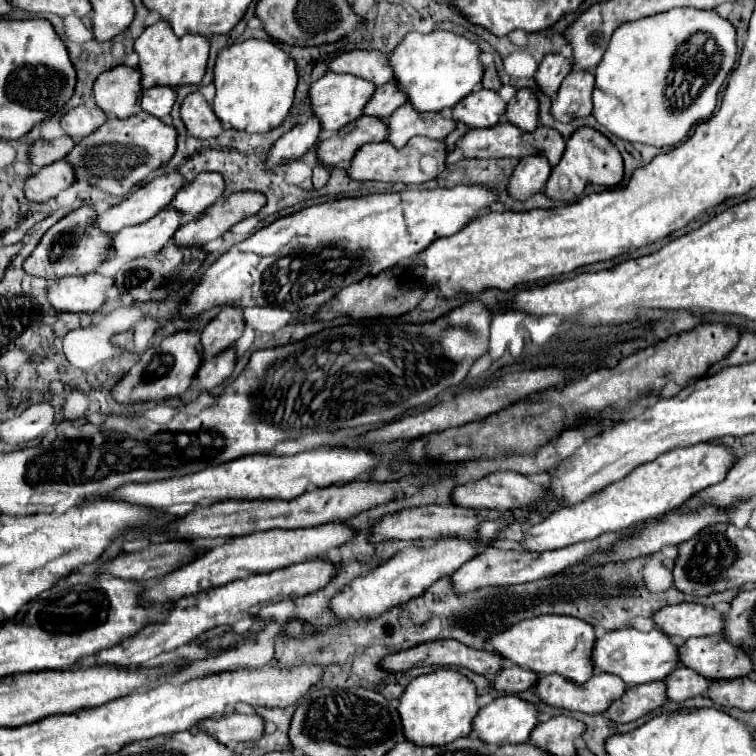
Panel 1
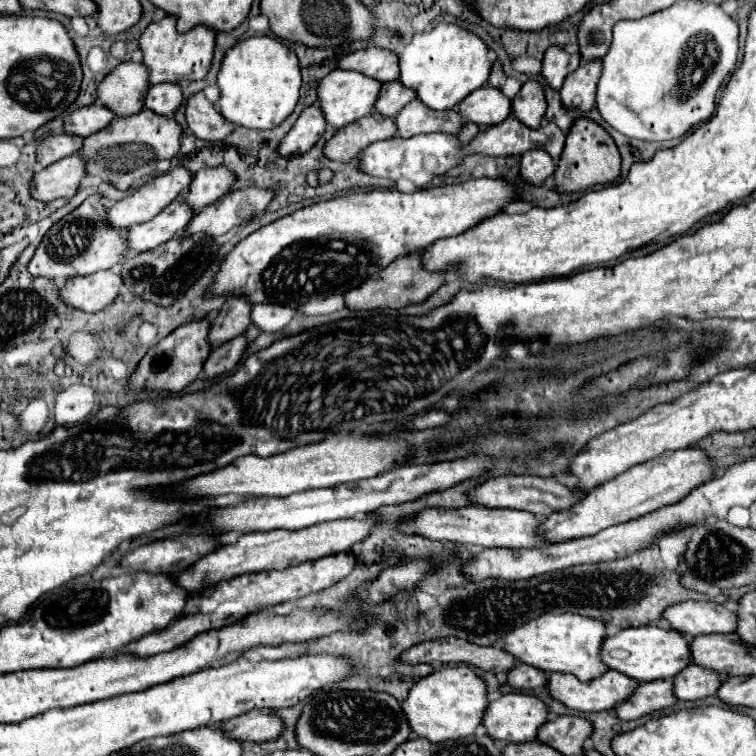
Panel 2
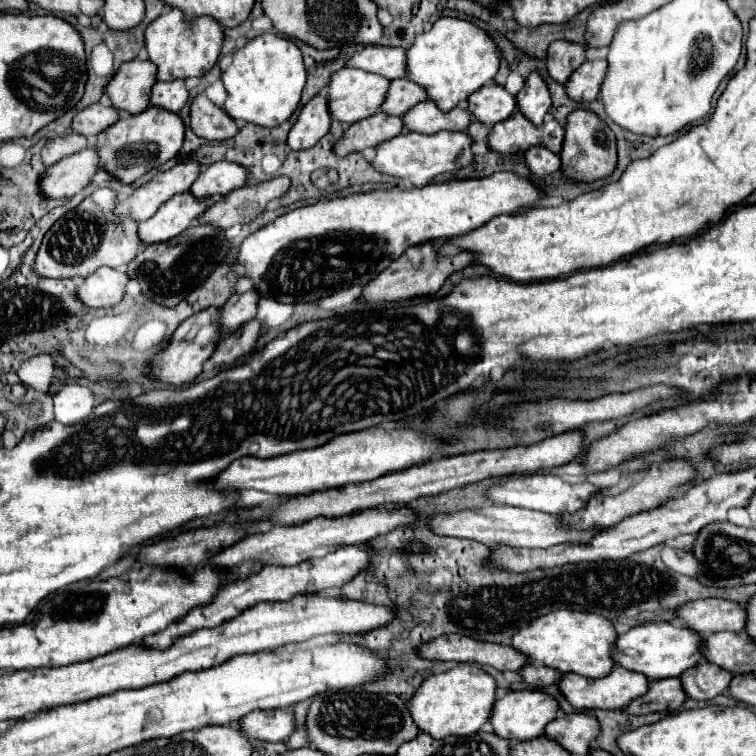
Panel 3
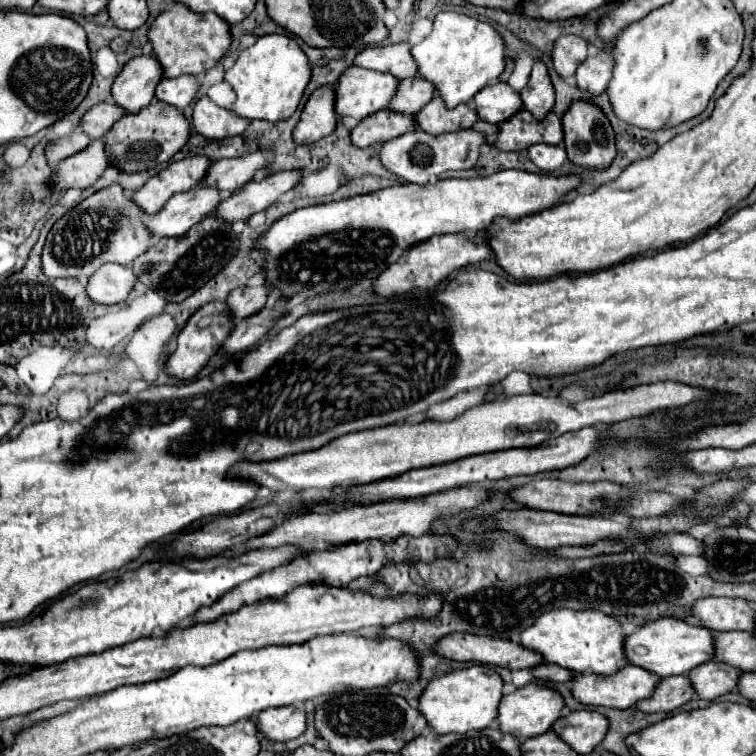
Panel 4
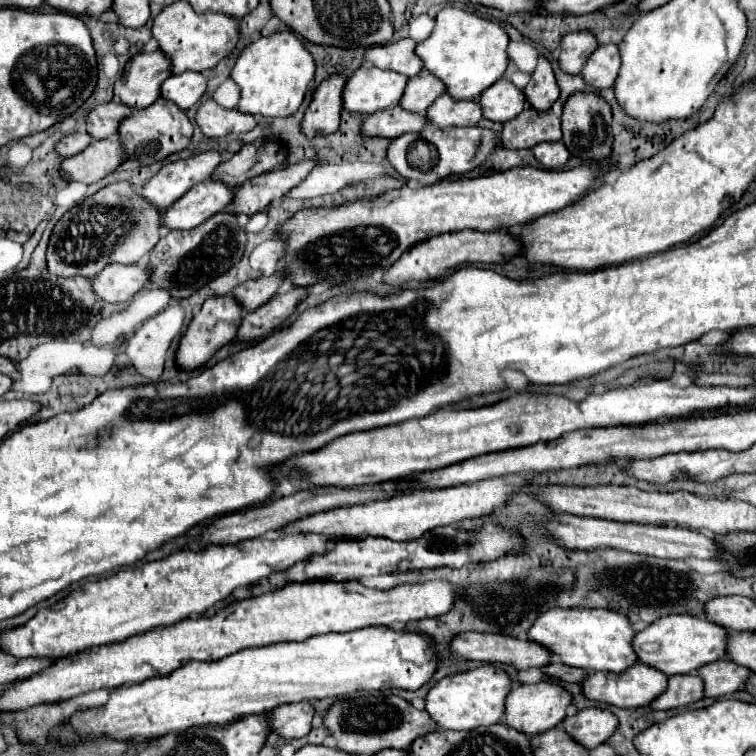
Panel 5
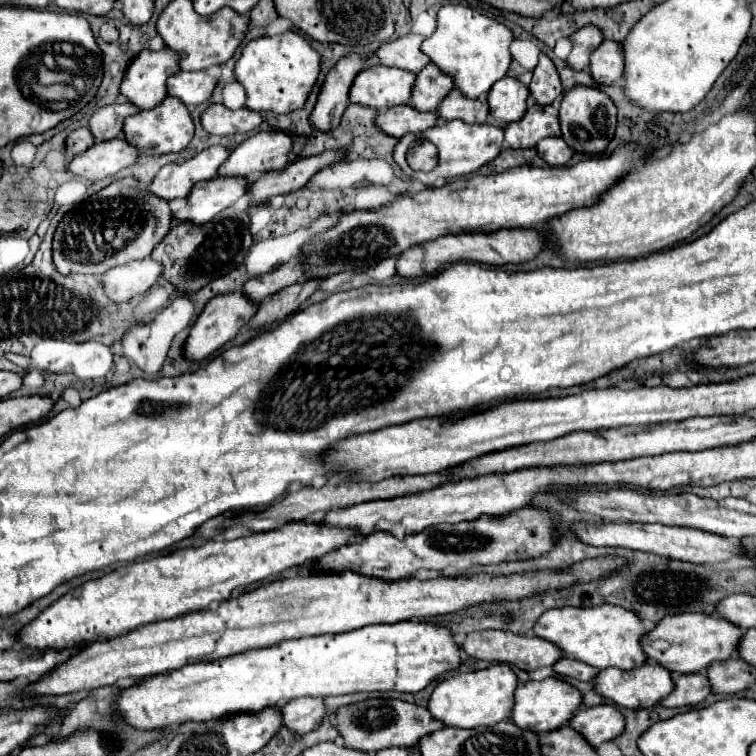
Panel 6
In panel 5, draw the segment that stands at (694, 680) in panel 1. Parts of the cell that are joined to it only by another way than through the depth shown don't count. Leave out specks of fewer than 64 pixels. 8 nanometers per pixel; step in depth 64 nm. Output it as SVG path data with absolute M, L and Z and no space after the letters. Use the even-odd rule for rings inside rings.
M716 660L702 666L698 676L704 680L704 696L720 698L742 690L752 672L740 664L732 664L730 660Z

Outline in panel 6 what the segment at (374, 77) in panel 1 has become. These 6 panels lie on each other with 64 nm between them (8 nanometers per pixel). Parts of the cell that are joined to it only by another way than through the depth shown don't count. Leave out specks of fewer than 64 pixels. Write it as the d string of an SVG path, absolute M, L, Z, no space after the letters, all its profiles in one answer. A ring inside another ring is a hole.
M410 32L408 36L382 44L376 50L376 56L378 56L380 64L404 68L410 72L420 72L426 64L430 64L428 56L424 56L424 52L420 52L420 44L424 42L424 38L426 36Z

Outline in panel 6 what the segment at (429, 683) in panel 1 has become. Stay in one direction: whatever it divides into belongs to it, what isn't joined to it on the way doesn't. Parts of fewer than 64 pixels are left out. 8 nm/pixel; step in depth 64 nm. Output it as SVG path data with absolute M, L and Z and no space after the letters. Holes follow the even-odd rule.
M494 664L484 670L468 674L452 674L444 678L428 700L428 710L436 720L442 720L446 726L456 728L480 728L492 726L500 720L510 718L512 714L512 696L516 692L518 678L508 664Z

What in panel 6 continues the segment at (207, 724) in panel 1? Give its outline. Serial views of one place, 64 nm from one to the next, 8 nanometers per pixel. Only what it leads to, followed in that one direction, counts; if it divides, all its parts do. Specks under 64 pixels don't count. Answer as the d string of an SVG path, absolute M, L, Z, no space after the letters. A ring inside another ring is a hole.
M304 698L304 700L290 700L282 708L284 726L288 726L296 734L306 734L318 728L326 716L324 698Z

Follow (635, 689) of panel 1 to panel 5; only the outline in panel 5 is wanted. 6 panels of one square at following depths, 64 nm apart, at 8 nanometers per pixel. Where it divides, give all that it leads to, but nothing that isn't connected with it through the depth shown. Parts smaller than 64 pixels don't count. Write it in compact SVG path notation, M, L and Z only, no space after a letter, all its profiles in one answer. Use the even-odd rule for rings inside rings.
M684 674L684 676L670 676L668 690L658 696L650 708L654 710L672 710L680 706L694 704L704 698L704 682L696 674Z

